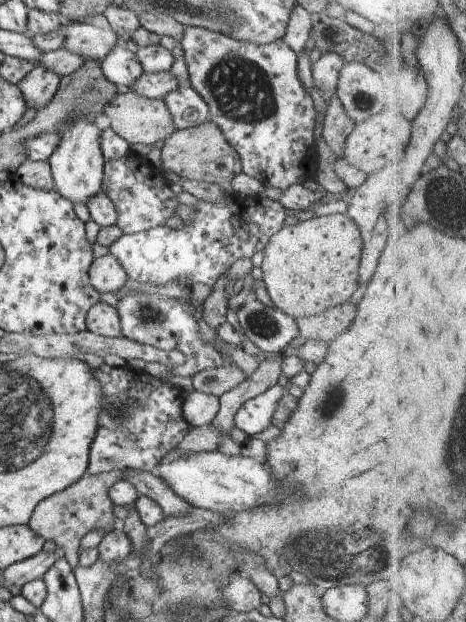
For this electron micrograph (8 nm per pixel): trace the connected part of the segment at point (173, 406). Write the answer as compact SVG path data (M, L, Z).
M104 363L99 368L92 368L91 372L102 385L103 392L98 429L89 449L87 471L97 474L130 468L152 472L164 456L177 449L192 428L182 413L185 395L180 388L165 382L165 380L154 378L152 374L145 371L133 369L129 365L112 367Z

